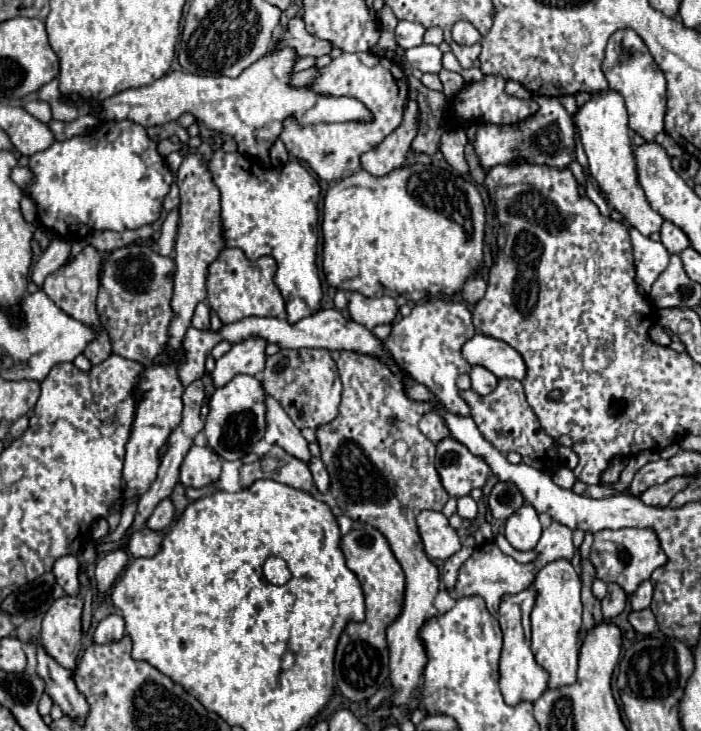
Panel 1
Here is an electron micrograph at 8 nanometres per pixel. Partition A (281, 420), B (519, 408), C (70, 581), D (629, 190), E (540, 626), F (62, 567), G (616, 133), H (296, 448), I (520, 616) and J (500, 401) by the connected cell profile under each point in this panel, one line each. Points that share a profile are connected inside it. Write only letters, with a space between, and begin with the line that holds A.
A H
B J
C F
D G
E
I

